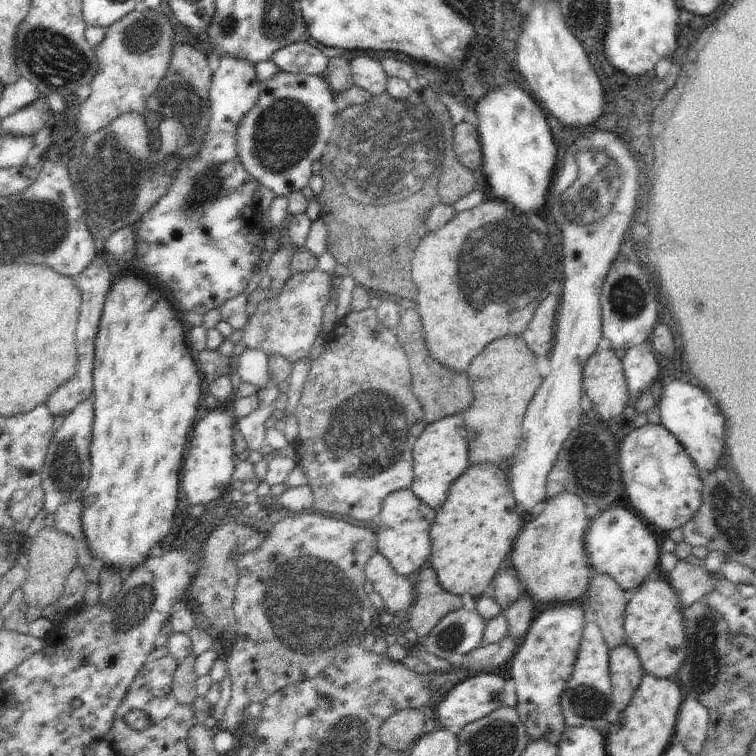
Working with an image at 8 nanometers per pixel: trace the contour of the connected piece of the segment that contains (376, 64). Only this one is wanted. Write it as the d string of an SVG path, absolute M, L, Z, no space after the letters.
M358 56L350 61L353 84L370 92L372 96L386 93L388 76L380 61L370 56Z

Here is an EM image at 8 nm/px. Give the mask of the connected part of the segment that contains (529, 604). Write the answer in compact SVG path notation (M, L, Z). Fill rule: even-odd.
M523 592L510 608L506 608L504 614L508 621L506 636L516 638L516 644L519 647L536 615L535 604L528 593Z

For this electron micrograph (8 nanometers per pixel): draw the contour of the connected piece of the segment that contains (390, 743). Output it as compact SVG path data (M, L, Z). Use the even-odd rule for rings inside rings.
M423 709L401 710L382 724L379 730L381 746L402 753L428 730L428 714Z

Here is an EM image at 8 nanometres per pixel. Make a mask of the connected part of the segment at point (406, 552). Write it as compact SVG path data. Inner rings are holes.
M411 488L397 490L384 498L382 510L375 518L378 525L376 528L377 552L388 558L399 575L413 578L422 567L429 565L432 548L430 526L432 526L438 511L439 509L420 502Z

